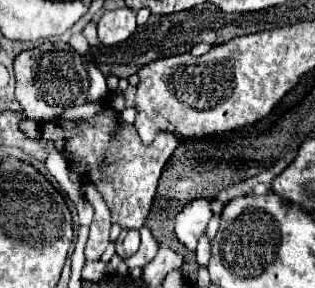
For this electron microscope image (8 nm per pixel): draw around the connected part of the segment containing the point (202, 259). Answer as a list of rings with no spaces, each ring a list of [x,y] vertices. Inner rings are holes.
[[[204,233],[196,247],[196,261],[198,261],[198,265],[206,265],[208,259],[210,259],[210,241],[208,241],[208,235]]]

